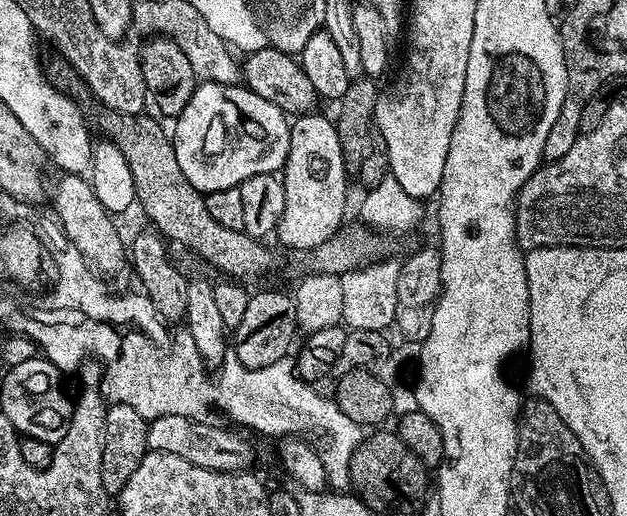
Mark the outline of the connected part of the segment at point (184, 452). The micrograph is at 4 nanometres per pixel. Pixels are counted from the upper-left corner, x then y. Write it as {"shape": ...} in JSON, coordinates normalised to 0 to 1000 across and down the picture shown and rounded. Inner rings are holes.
{"shape":[[[249,808],[238,814],[233,864],[242,874],[293,886],[293,893],[306,893],[306,901],[319,901],[325,909],[389,913],[405,890],[405,866],[391,847],[384,833],[360,824],[321,820],[300,808]]]}

